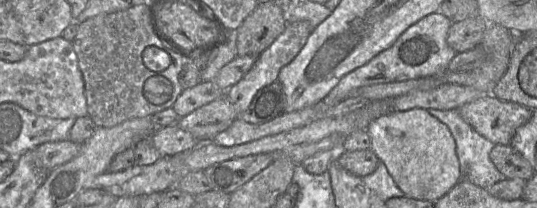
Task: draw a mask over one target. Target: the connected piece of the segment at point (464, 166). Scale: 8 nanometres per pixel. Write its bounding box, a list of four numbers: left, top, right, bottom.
[426,110,505,189]

